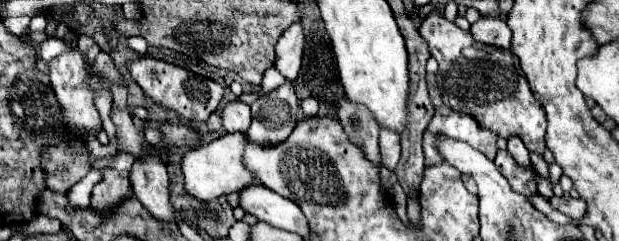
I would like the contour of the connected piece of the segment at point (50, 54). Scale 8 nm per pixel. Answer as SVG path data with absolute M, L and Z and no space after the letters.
M48 37L40 45L40 57L49 63L56 56L68 49L68 47L69 46L63 42L63 40L54 37Z

